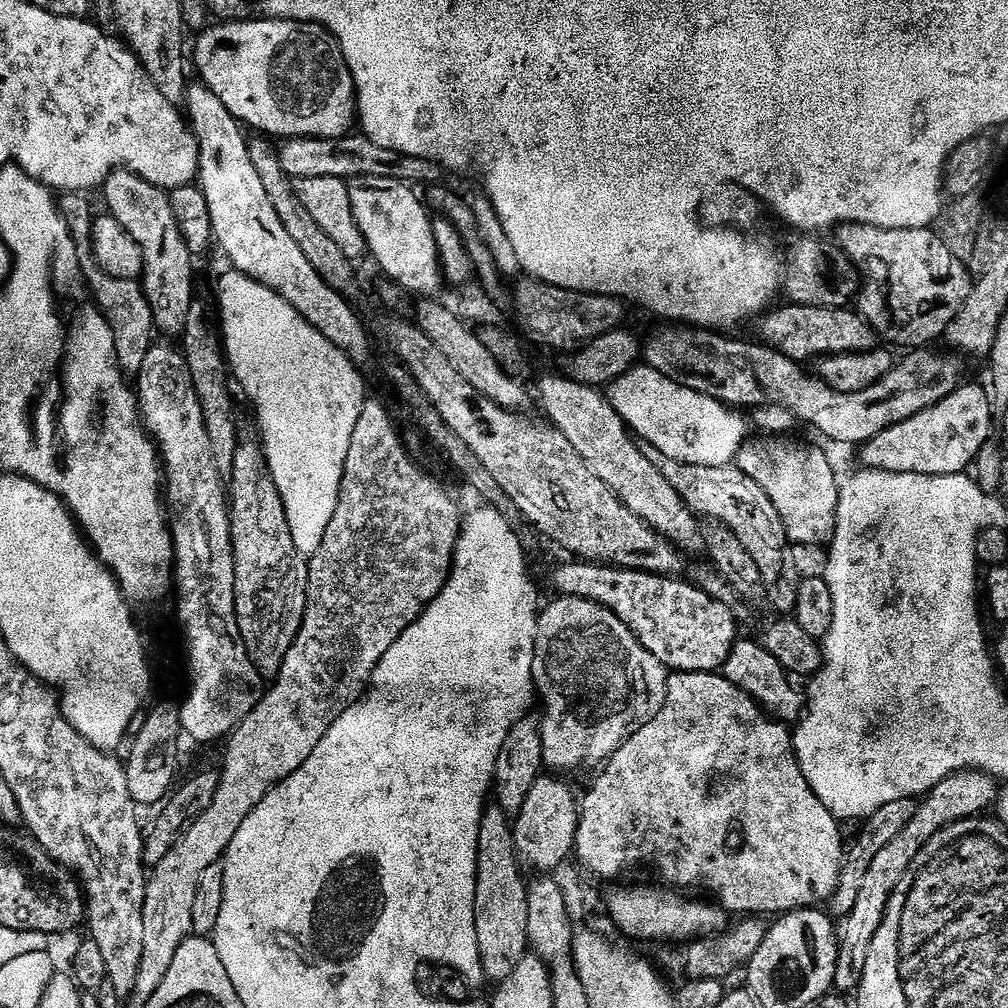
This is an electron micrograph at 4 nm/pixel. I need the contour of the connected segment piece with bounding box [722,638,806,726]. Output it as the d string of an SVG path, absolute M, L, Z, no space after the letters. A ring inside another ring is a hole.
M737 639L722 667L722 675L751 696L771 719L781 724L795 725L804 715L806 700L801 689L799 692L792 685L793 677L780 665L778 658L774 658L774 654L770 654L770 650L766 650L755 639Z

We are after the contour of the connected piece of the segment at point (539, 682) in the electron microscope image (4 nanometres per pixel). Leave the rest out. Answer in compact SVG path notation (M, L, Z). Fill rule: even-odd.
M560 596L549 606L548 609L539 613L536 622L536 645L534 646L534 666L532 667L532 682L538 689L538 700L544 703L544 716L539 717L540 729L542 730L542 750L544 751L545 769L556 774L566 774L564 772L576 772L579 768L592 768L603 765L609 756L614 755L625 740L632 733L637 732L642 726L646 726L662 710L662 706L668 700L668 678L670 672L665 666L650 654L646 647L642 646L635 634L629 630L611 612L610 609L596 604L593 601L586 601L580 597Z

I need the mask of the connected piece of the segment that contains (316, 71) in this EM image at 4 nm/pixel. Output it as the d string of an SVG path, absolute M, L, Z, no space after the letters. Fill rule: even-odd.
M253 18L239 22L220 22L215 26L217 28L212 28L213 26L205 27L197 35L201 35L196 40L196 72L200 75L197 77L199 83L204 84L214 94L218 94L218 98L222 101L222 106L226 106L226 110L230 110L230 114L234 114L234 118L239 120L241 125L247 126L249 129L251 129L250 127L257 128L260 131L257 133L263 134L268 138L282 136L280 138L308 137L310 139L338 140L353 131L354 125L358 120L356 87L352 81L350 70L344 61L342 50L336 45L334 37L324 28L318 24L304 24L300 20L273 20L271 18Z

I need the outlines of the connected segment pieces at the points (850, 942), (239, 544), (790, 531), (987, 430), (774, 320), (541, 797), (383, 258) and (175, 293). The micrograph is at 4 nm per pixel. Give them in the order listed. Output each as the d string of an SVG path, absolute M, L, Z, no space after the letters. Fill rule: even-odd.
M955 772L950 774L938 786L934 786L928 795L919 801L914 818L906 822L906 830L898 834L898 838L886 842L878 854L874 854L874 862L870 862L870 870L866 870L866 879L858 899L854 902L854 910L843 917L838 928L838 962L834 970L834 988L840 994L852 994L862 982L862 974L866 974L866 954L870 954L870 942L874 942L874 934L878 934L878 926L882 926L882 918L886 914L886 906L906 870L910 870L910 862L918 858L918 850L934 838L946 826L959 820L971 820L979 817L987 808L991 809L997 802L998 781L994 776L984 772Z
M241 439L238 450L234 454L234 470L230 477L230 530L232 531L232 549L234 550L234 606L238 618L238 630L242 634L242 642L254 662L254 666L260 671L265 681L275 681L276 676L282 670L282 662L286 662L286 654L290 654L290 646L298 634L298 630L304 621L304 611L308 605L308 560L294 546L294 538L290 538L290 522L286 522L286 510L282 502L282 494L278 494L278 486L274 486L274 478L268 469L268 459L264 456L264 446L259 439Z
M756 434L756 437L745 439L738 450L734 464L746 474L746 478L754 478L762 490L766 490L766 498L774 502L774 510L778 510L778 518L782 518L782 526L786 526L789 541L795 544L827 545L836 533L836 515L838 514L838 498L840 484L836 480L836 468L820 449L819 443L803 444L800 440L788 440L784 434Z
M966 382L942 402L875 435L861 447L858 458L865 469L884 469L888 473L927 476L965 473L975 463L977 454L989 443L992 423L994 417L989 391Z
M791 302L785 305L785 308L777 307L769 311L759 321L759 339L769 348L781 352L786 358L797 362L812 359L815 361L817 358L845 356L848 352L870 352L877 347L877 331L869 326L857 311L848 308L802 306Z
M542 774L535 780L520 810L513 819L512 837L521 867L536 874L548 874L566 862L575 851L580 804L561 777Z
M354 177L348 180L348 189L350 190L350 206L354 206L354 222L358 222L358 230L362 230L362 238L366 238L366 246L368 247L371 259L376 259L377 266L388 275L385 277L391 283L400 285L405 293L412 294L412 292L417 292L417 297L420 298L435 297L437 295L436 291L442 286L445 287L446 281L443 272L440 271L440 255L438 254L438 246L434 242L433 217L430 215L425 201L421 197L420 200L416 197L417 189L411 183L398 181L394 177Z
M112 172L110 178L102 186L104 200L108 203L107 215L113 216L138 242L138 250L142 250L144 259L144 275L142 287L146 298L150 302L152 323L164 332L183 333L184 326L192 314L194 297L192 291L196 284L192 281L192 263L194 257L187 249L182 230L179 229L178 218L172 209L169 193L163 188L146 182L133 172Z

